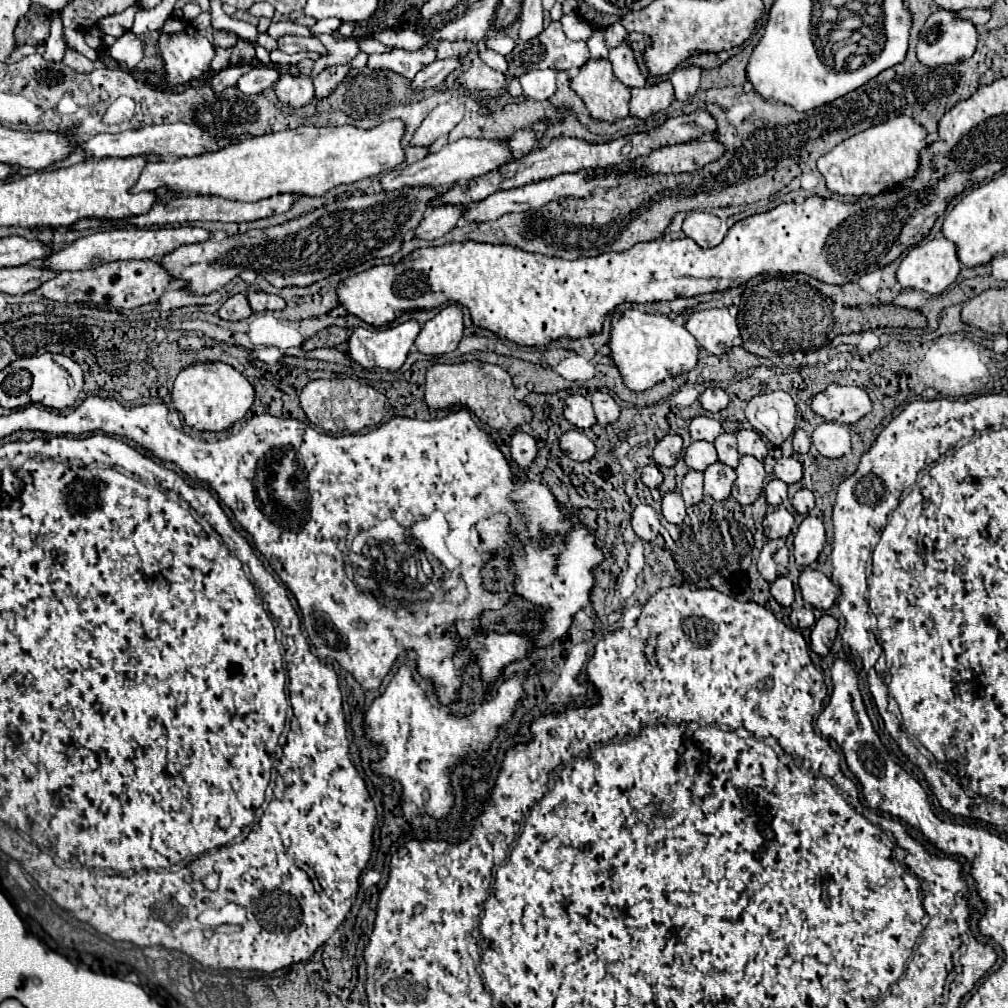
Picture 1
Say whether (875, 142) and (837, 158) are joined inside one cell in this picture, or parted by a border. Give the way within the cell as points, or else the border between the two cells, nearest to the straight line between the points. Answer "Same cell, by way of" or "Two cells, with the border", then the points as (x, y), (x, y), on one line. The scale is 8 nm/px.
Same cell, by way of (856, 151)

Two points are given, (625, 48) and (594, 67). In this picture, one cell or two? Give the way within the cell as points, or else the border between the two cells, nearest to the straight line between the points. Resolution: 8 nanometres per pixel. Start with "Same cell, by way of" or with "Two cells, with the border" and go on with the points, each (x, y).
Two cells, with the border (608, 57), (613, 67), (613, 74), (623, 84), (632, 89)

